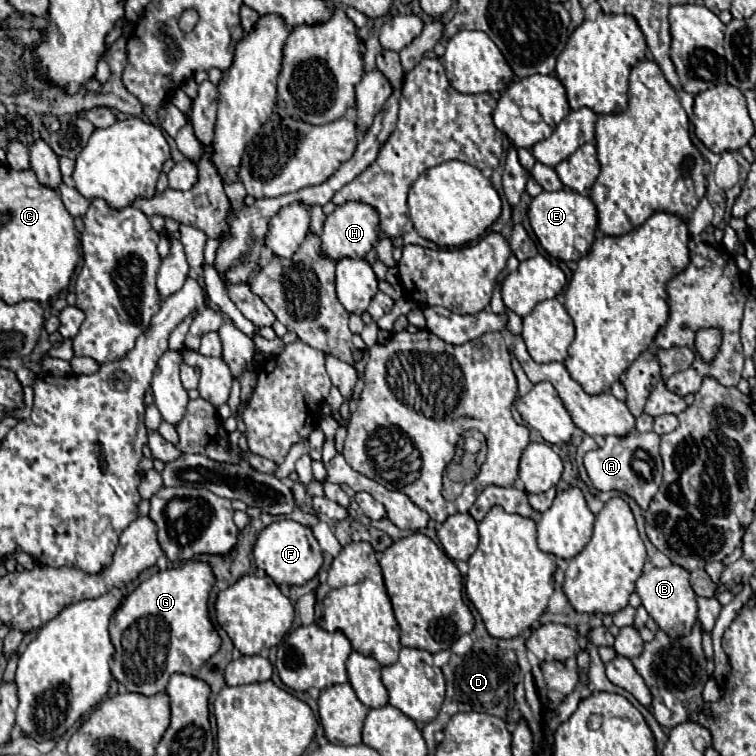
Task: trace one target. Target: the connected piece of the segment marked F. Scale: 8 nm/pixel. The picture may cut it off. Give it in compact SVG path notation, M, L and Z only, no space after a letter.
M289 519L271 523L269 527L265 527L257 537L253 555L255 555L257 569L265 571L277 585L289 585L289 587L305 585L317 575L319 567L323 565L323 553L311 529Z

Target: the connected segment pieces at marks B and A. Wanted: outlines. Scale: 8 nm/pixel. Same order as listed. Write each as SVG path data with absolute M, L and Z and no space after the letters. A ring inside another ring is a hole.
M669 565L663 569L651 567L637 579L637 595L643 601L643 607L655 619L657 627L667 631L669 635L675 635L675 627L683 625L687 629L687 635L691 633L695 621L697 621L697 595L693 593L689 585L689 573L683 567Z
M649 431L649 433L633 433L633 435L627 435L625 439L605 439L603 445L597 449L597 451L589 451L585 457L583 457L583 465L585 465L585 471L593 483L593 487L597 491L619 491L619 493L625 493L629 495L631 499L635 499L635 503L647 511L651 499L655 497L661 481L663 481L663 463L661 463L661 455L659 455L659 435ZM637 449L643 449L649 453L651 461L649 463L649 471L643 473L637 473L633 469L633 459L635 459L635 451Z

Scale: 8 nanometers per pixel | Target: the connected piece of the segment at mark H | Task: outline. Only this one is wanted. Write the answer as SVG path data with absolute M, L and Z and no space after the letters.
M343 203L331 215L327 215L327 221L321 231L321 255L333 261L345 257L363 259L377 241L377 227L377 211L373 211L373 207L363 203Z

